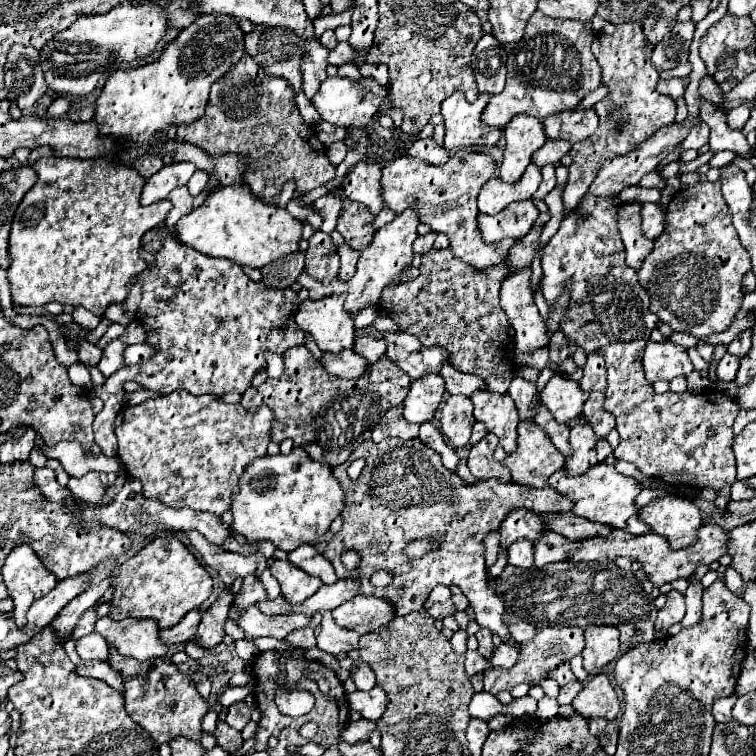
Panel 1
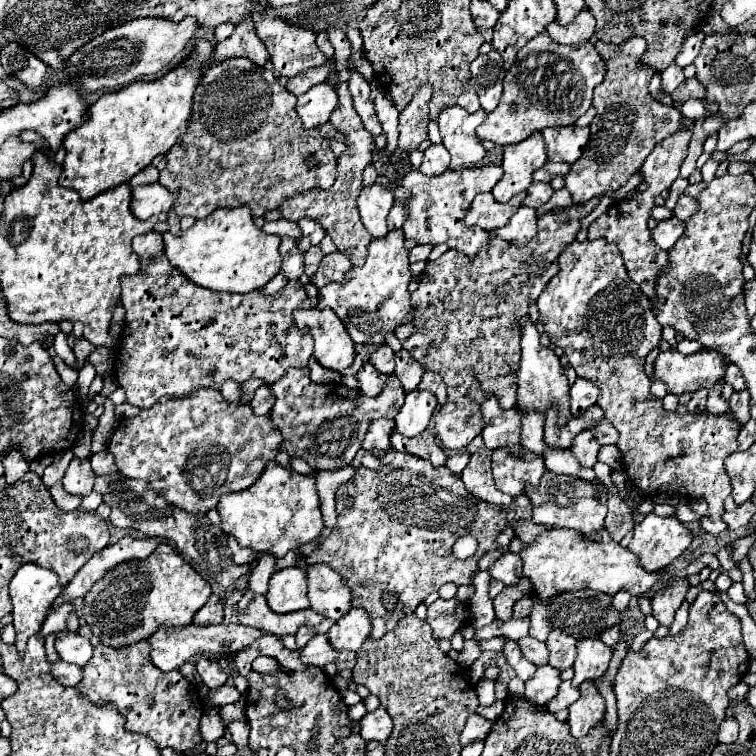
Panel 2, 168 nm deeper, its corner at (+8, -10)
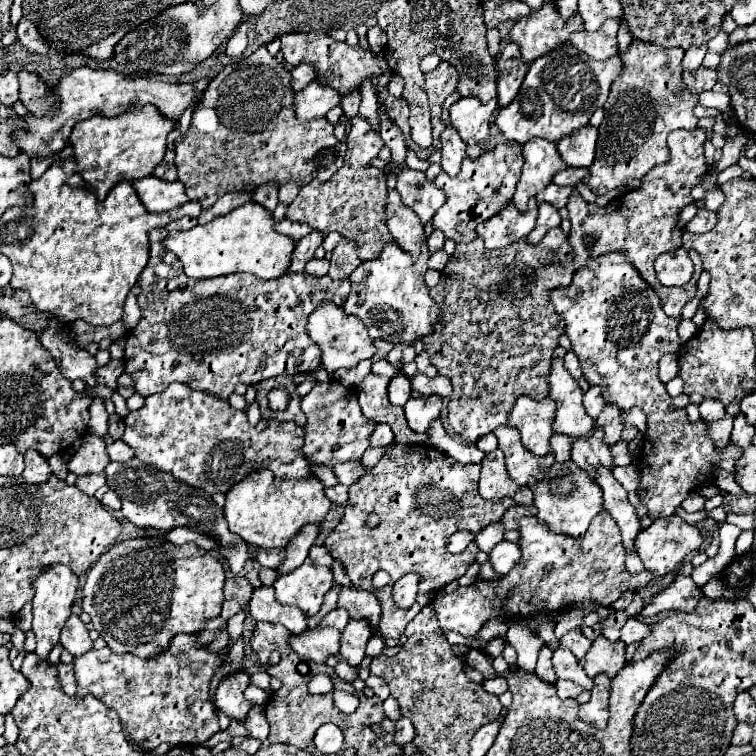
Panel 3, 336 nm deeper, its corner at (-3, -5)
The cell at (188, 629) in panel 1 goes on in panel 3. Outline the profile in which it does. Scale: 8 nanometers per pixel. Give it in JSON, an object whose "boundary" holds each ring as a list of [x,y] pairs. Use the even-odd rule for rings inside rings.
{"boundary":[[[229,576],[225,582],[225,592],[227,592],[227,600],[223,602],[223,608],[219,614],[223,620],[235,616],[237,612],[241,612],[247,606],[253,586],[247,582],[245,576],[233,576],[233,578]]]}

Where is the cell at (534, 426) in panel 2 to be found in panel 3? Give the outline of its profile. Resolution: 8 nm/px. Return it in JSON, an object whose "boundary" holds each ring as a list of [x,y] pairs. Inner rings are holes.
{"boundary":[[[553,434],[551,436],[551,452],[555,454],[555,462],[565,462],[571,456],[571,438],[563,434]]]}

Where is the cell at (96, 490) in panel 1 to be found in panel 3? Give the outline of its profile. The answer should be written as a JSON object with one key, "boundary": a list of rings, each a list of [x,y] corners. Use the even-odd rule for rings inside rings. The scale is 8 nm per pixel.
{"boundary":[[[87,434],[75,456],[69,460],[67,468],[77,476],[89,476],[89,474],[101,474],[107,464],[109,464],[109,456],[105,452],[103,438],[95,434]]]}

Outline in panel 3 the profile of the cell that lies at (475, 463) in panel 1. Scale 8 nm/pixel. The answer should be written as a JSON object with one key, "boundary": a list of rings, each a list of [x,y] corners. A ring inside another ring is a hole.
{"boundary":[[[493,450],[485,454],[481,462],[481,478],[479,478],[479,496],[481,498],[505,498],[511,496],[517,504],[531,506],[531,488],[529,486],[519,486],[513,482],[505,470],[503,464],[503,452]]]}

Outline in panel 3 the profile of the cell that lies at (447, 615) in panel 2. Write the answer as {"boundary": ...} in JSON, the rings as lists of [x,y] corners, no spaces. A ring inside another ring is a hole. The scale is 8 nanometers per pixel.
{"boundary":[[[605,510],[595,516],[583,542],[567,534],[557,534],[549,530],[537,518],[521,518],[519,532],[519,546],[523,558],[509,574],[501,578],[501,582],[477,580],[467,588],[459,586],[451,594],[437,596],[433,608],[443,632],[453,630],[469,638],[475,636],[489,618],[511,618],[515,614],[527,618],[541,610],[559,612],[567,604],[583,600],[595,600],[603,606],[611,606],[623,592],[639,590],[647,586],[653,578],[653,574],[647,570],[643,570],[641,574],[627,572],[626,550],[622,544],[619,526]]]}

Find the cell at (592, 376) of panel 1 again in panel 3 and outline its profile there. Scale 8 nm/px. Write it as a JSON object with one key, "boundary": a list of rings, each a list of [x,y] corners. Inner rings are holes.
{"boundary":[[[591,386],[585,396],[583,396],[583,406],[585,406],[585,412],[591,416],[591,418],[597,418],[599,412],[603,410],[605,406],[605,400],[603,400],[603,388],[601,386]]]}

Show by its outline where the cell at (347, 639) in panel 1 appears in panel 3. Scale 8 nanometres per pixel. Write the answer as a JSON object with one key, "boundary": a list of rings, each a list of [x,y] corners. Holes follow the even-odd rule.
{"boundary":[[[313,628],[299,636],[291,636],[291,646],[301,658],[323,664],[329,656],[339,652],[339,638],[341,632],[335,628]]]}

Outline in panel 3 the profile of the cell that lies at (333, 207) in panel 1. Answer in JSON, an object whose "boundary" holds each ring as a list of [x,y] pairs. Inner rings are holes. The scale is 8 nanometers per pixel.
{"boundary":[[[313,230],[305,240],[299,240],[295,246],[295,254],[291,260],[291,272],[301,272],[305,268],[305,264],[313,258],[315,250],[321,246],[323,242],[323,234]]]}

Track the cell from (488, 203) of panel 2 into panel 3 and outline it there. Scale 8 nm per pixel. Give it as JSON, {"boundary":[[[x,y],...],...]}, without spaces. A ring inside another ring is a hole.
{"boundary":[[[531,198],[527,212],[515,210],[515,206],[507,204],[501,212],[491,216],[489,220],[477,226],[477,234],[485,240],[485,248],[507,248],[519,238],[525,238],[537,220],[537,200]]]}

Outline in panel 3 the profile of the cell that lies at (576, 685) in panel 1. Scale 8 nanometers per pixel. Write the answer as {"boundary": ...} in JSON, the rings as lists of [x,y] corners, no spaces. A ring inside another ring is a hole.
{"boundary":[[[557,680],[555,682],[555,688],[557,688],[557,696],[559,698],[577,698],[581,692],[585,692],[583,686],[571,682],[571,680]]]}

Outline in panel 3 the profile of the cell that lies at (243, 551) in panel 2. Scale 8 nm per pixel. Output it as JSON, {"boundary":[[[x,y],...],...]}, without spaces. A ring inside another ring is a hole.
{"boundary":[[[257,548],[253,558],[265,568],[273,568],[273,566],[279,566],[279,562],[283,560],[283,550],[279,550],[279,548],[269,548],[269,550],[267,548]]]}

